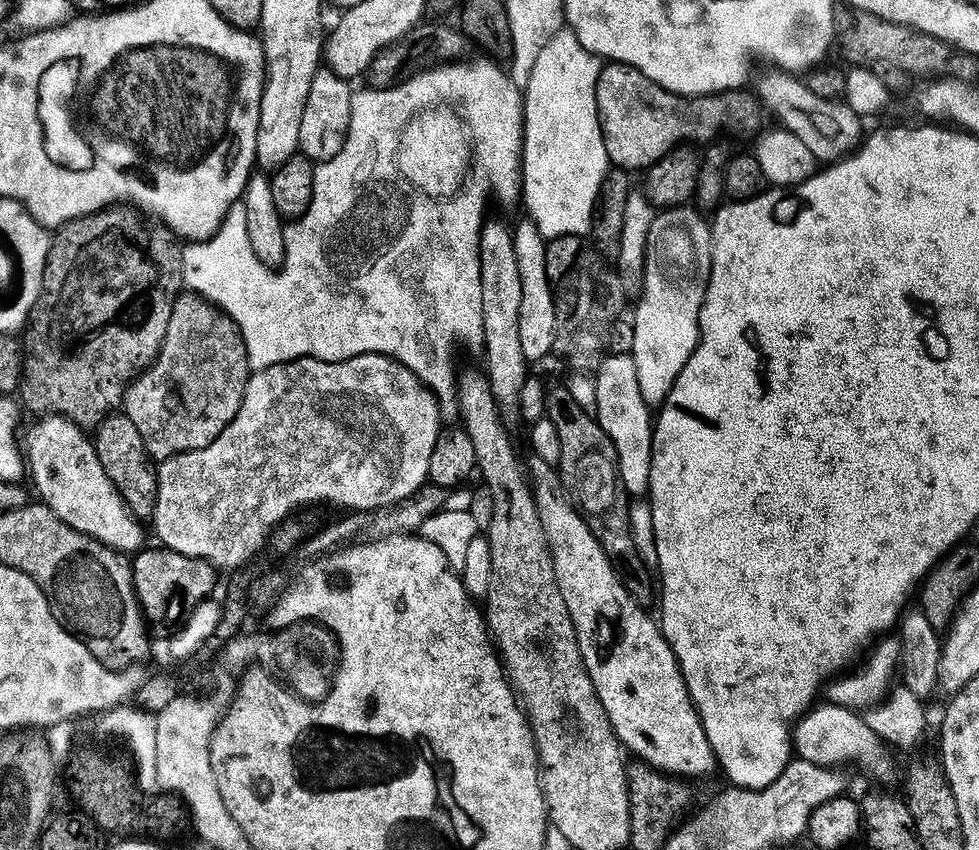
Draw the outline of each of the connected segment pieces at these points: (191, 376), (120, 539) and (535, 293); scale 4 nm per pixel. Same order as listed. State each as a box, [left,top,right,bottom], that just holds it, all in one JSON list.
[[122,291,249,462],[22,414,146,554],[514,218,555,362]]

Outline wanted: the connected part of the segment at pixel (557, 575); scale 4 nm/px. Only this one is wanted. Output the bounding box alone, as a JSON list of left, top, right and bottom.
[526,455,717,778]

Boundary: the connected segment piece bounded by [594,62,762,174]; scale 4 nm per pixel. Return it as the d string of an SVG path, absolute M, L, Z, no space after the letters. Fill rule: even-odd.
M615 62L605 63L598 74L594 95L609 165L613 169L632 174L635 173L635 168L647 170L677 145L685 142L712 140L719 132L724 131L741 132L744 136L750 135L749 137L759 133L762 128L762 125L760 125L762 105L751 91L748 91L749 93L744 91L729 90L710 96L679 96L677 92L666 90L650 78L646 78L634 66Z

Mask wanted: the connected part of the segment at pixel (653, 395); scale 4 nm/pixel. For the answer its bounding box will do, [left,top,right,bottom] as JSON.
[630,203,712,406]

